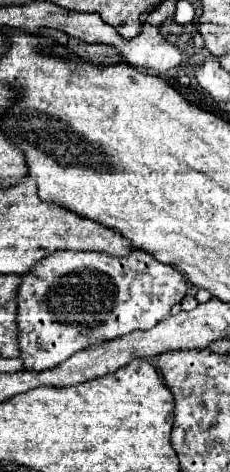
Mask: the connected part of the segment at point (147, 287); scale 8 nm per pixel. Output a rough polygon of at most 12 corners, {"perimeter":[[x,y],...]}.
{"perimeter":[[144,251],[22,275],[26,369],[150,329],[186,279]]}

